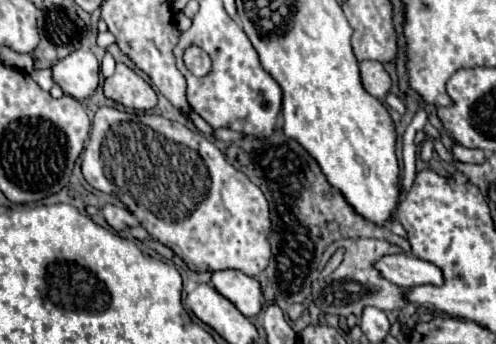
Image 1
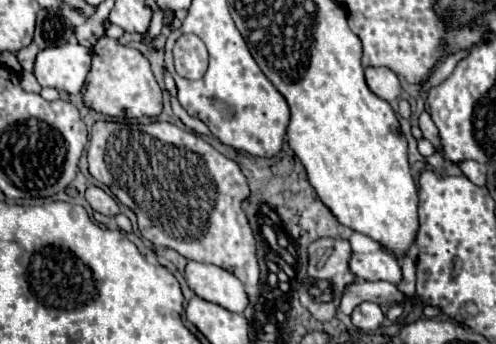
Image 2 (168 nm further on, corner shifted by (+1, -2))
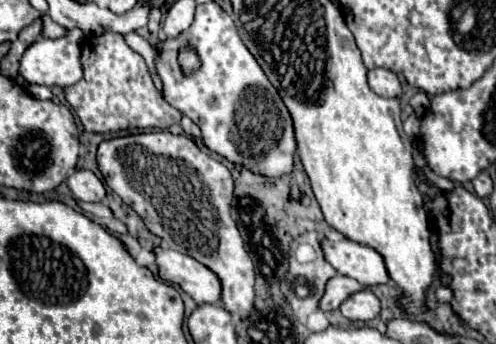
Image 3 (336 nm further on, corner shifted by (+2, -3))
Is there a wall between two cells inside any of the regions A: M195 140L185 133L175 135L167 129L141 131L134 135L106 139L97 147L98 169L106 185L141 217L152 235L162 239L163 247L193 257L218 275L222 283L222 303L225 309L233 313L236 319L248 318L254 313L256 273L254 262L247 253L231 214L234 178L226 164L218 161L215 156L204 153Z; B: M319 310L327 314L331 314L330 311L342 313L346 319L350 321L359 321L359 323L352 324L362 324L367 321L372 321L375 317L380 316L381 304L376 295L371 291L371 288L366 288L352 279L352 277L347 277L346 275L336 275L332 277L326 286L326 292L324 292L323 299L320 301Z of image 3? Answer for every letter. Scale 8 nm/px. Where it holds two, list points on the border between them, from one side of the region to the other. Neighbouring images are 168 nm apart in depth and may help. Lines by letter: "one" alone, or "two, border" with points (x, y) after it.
A: one
B: two, border (366, 288), (352, 294), (338, 308), (338, 311)

